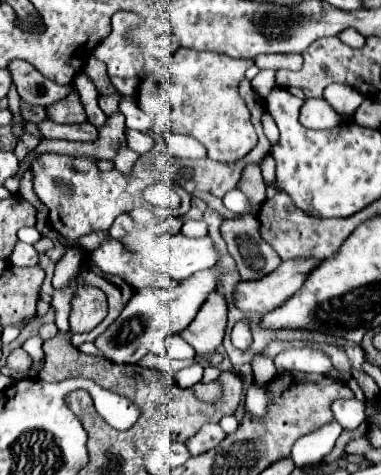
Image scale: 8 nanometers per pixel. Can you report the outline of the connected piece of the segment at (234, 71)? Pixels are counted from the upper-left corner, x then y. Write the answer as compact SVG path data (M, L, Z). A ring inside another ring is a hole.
M178 50L172 58L166 62L168 66L160 72L154 72L152 76L146 76L138 88L138 106L154 120L152 132L164 134L168 130L178 134L194 136L198 142L202 142L208 150L208 158L218 162L236 162L244 158L254 146L256 146L256 132L250 122L250 112L244 104L244 100L238 94L238 84L244 78L246 68L250 68L252 60L234 60L222 54L208 54L208 52L196 52L196 50Z

